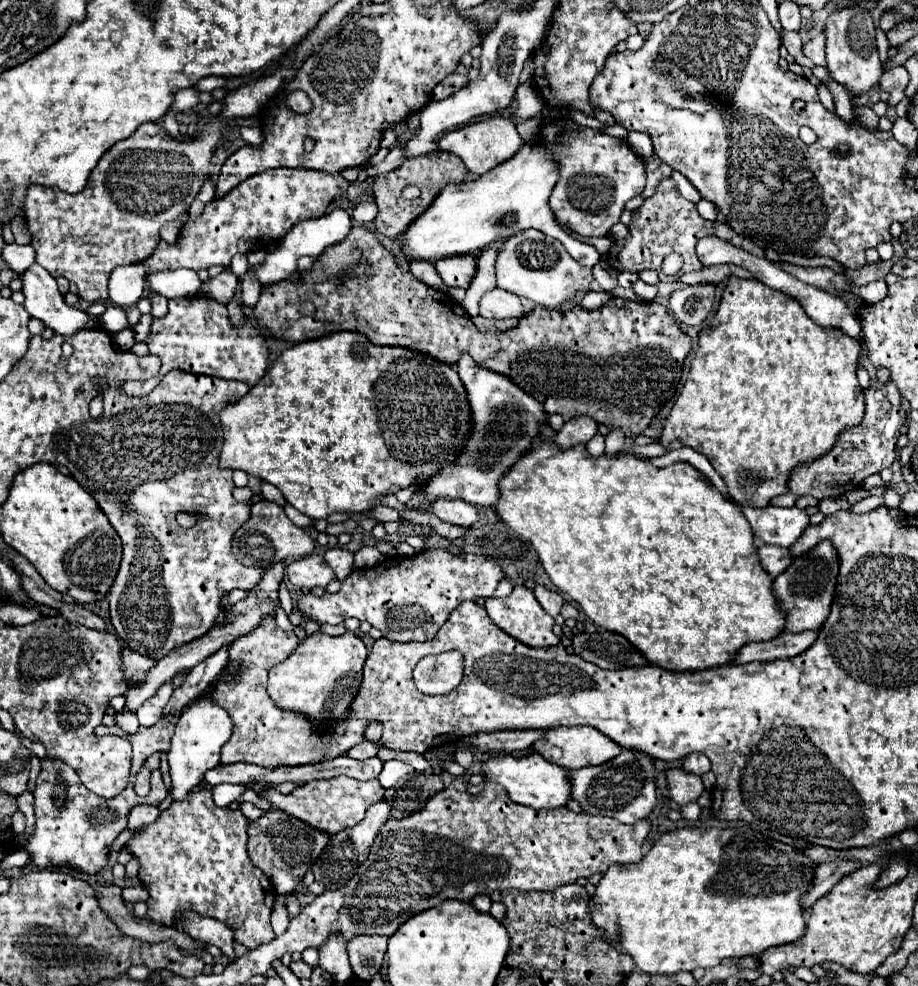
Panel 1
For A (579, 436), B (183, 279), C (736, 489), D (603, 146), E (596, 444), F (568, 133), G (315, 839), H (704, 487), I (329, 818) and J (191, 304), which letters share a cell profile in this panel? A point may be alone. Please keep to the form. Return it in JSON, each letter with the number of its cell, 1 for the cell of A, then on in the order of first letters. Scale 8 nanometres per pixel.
{"A":1,"B":2,"C":3,"D":4,"E":5,"F":4,"G":6,"H":7,"I":8,"J":9}

